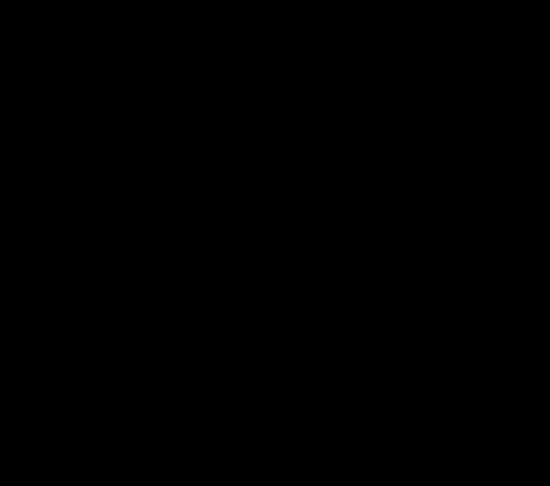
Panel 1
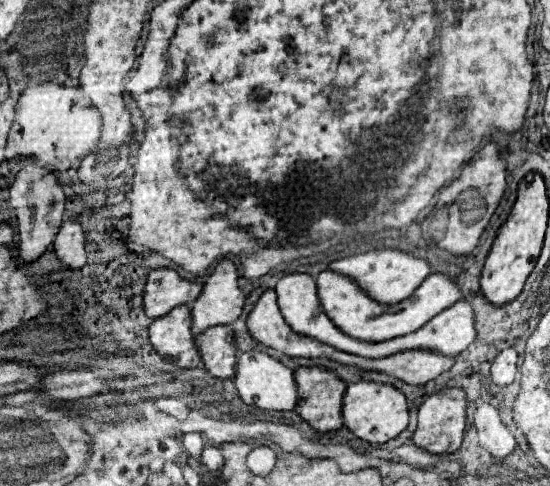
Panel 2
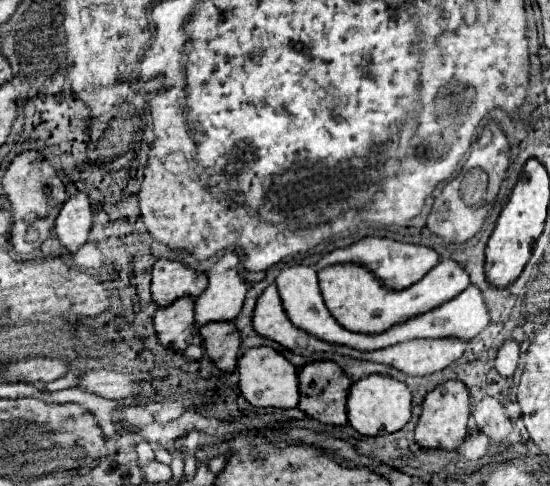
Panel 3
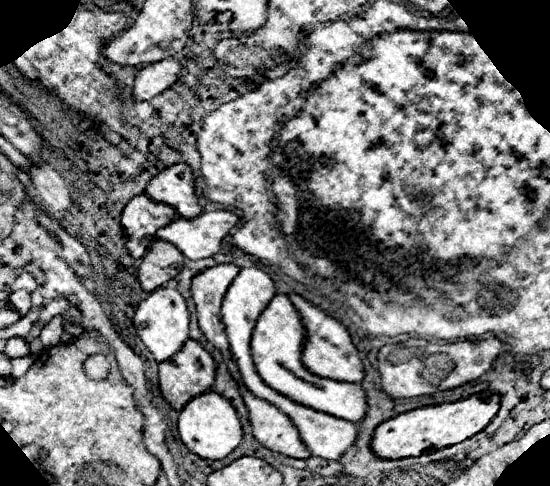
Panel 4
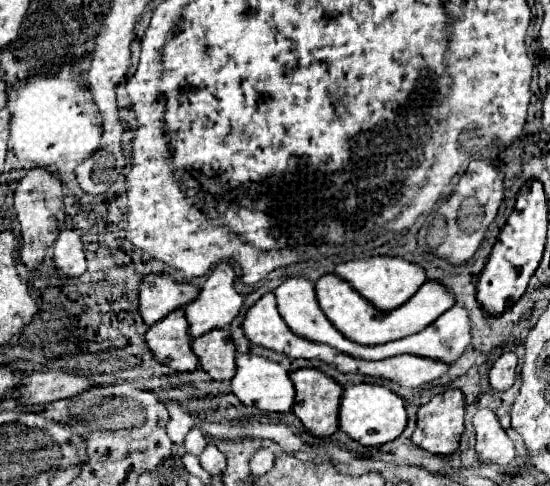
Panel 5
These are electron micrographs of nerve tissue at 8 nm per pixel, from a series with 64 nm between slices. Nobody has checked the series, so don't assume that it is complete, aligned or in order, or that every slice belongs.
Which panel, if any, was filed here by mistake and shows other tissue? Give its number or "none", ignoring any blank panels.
none

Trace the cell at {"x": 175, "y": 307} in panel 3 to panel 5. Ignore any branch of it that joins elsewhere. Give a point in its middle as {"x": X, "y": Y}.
{"x": 169, "y": 342}

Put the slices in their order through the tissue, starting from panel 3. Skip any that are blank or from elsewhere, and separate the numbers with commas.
3, 4, 2, 5

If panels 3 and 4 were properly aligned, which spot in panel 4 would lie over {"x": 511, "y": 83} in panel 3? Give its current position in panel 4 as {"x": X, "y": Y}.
{"x": 548, "y": 327}

